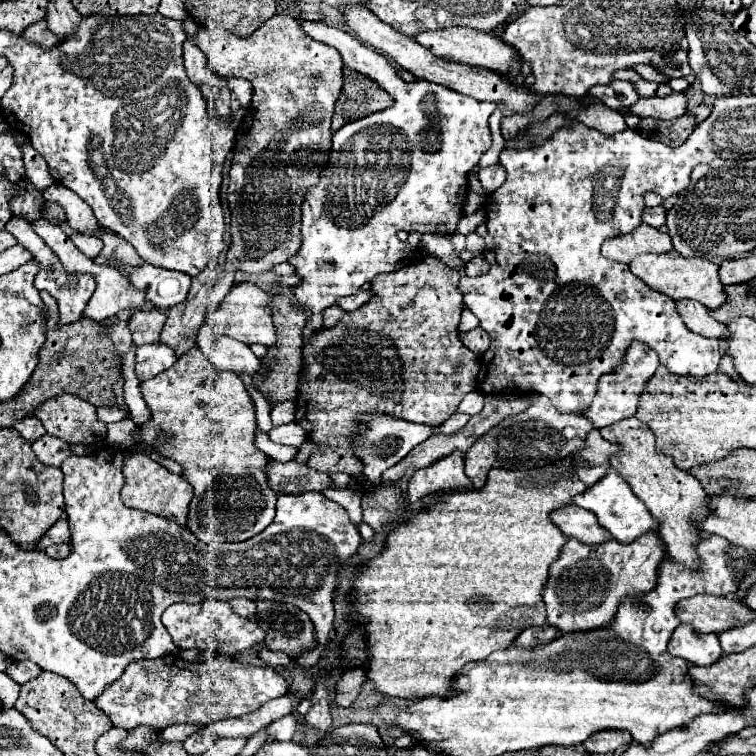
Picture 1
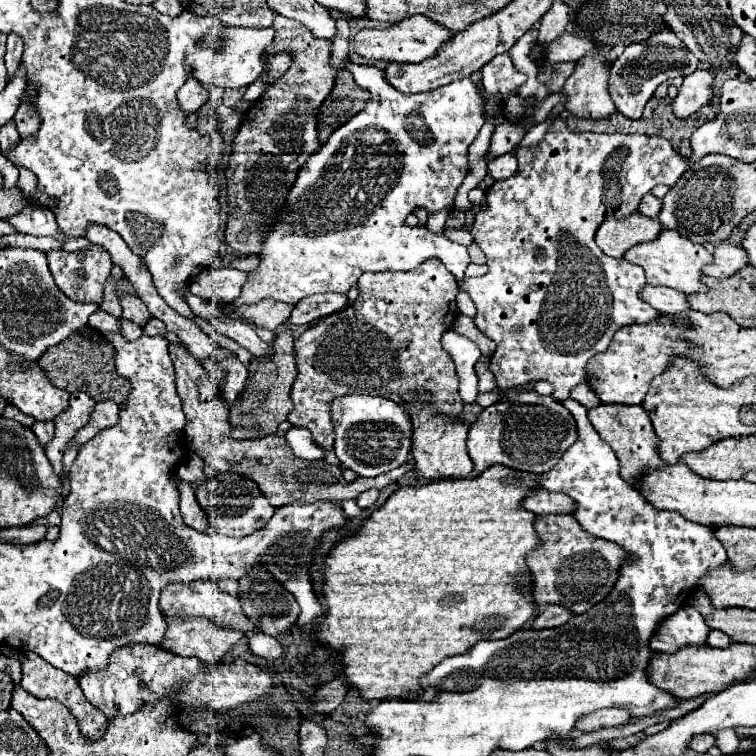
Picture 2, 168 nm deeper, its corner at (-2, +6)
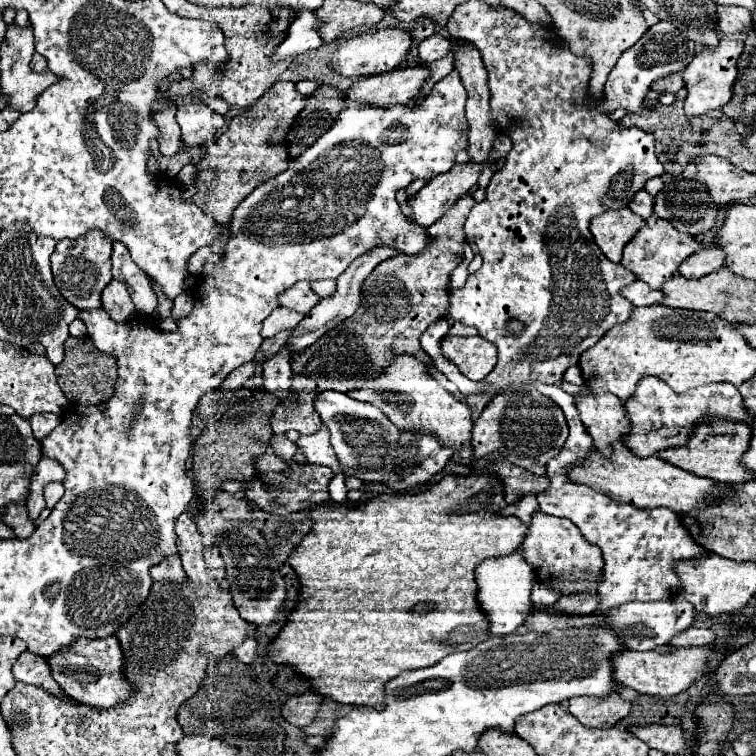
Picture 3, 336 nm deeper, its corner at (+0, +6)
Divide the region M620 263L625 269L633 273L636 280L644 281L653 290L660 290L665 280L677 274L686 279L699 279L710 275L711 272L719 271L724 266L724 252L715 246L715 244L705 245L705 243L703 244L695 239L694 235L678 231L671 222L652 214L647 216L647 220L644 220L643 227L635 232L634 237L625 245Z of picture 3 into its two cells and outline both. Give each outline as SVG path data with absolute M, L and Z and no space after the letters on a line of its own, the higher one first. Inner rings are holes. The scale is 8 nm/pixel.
M652 214L647 216L643 227L625 245L620 263L633 273L636 280L644 281L653 290L660 290L665 280L678 274L680 263L704 247L705 243L699 242L694 235L678 231L671 222Z
M707 244L680 263L678 274L686 279L699 279L724 266L724 252L715 244Z

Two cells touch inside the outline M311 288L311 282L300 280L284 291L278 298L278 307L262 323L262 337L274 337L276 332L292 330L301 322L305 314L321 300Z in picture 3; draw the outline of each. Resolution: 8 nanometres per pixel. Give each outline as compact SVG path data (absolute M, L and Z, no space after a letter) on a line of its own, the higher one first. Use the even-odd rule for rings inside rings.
M306 280L298 281L278 298L278 306L294 309L305 316L321 300L321 297L314 293L311 288L311 282Z
M278 306L268 315L266 321L263 321L261 335L264 338L271 338L276 332L291 330L296 327L303 319L302 313L288 307Z

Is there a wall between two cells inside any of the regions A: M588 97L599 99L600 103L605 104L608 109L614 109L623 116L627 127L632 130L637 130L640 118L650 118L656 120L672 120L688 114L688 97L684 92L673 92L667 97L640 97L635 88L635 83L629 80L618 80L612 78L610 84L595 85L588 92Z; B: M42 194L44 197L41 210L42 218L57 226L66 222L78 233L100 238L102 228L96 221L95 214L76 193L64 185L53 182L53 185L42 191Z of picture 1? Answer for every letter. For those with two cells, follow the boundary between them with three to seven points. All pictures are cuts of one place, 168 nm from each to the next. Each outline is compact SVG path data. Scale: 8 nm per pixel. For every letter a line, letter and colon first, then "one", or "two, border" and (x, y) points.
A: two, border (640, 97), (629, 109), (636, 116), (640, 117)
B: two, border (44, 200), (51, 200), (57, 203), (63, 210), (66, 221)

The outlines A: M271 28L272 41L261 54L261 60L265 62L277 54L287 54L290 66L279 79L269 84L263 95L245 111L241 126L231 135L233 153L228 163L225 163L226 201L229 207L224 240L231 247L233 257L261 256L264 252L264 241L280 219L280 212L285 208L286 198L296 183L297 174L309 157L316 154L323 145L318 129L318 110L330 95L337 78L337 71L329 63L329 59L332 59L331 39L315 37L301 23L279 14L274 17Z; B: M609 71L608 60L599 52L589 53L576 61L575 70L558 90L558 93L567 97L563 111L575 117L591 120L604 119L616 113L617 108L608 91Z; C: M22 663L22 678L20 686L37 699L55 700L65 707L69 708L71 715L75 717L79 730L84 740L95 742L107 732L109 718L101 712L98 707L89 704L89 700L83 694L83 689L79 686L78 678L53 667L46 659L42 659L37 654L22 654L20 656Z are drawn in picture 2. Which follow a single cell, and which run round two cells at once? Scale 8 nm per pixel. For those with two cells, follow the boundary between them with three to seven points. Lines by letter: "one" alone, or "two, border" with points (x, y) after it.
A: one
B: one
C: one

